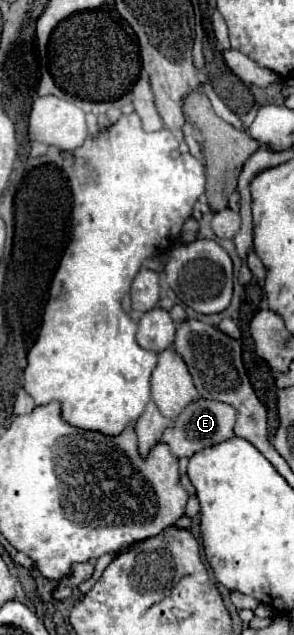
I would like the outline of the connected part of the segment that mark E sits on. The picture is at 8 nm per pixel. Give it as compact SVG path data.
M195 398L175 420L175 424L171 428L165 428L163 434L163 442L169 444L171 454L175 454L177 458L191 458L195 452L213 446L217 442L229 440L233 438L233 426L235 426L235 410L225 404L225 402L217 402L217 400L205 400L205 398Z

